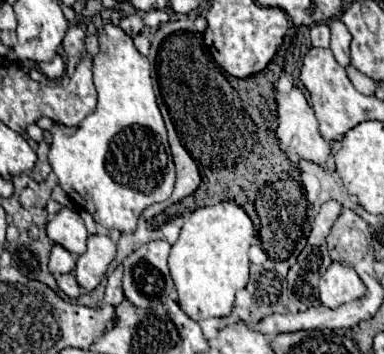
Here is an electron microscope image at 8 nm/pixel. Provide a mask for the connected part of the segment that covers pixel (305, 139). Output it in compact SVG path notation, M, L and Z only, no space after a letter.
M293 87L289 93L277 93L275 101L277 101L277 111L275 111L275 115L277 115L277 129L275 129L275 135L277 135L279 143L283 147L291 145L307 161L313 161L313 163L319 163L319 165L325 165L325 167L333 167L333 163L331 163L331 147L319 135L317 117L313 113L313 109L309 107L303 91Z

